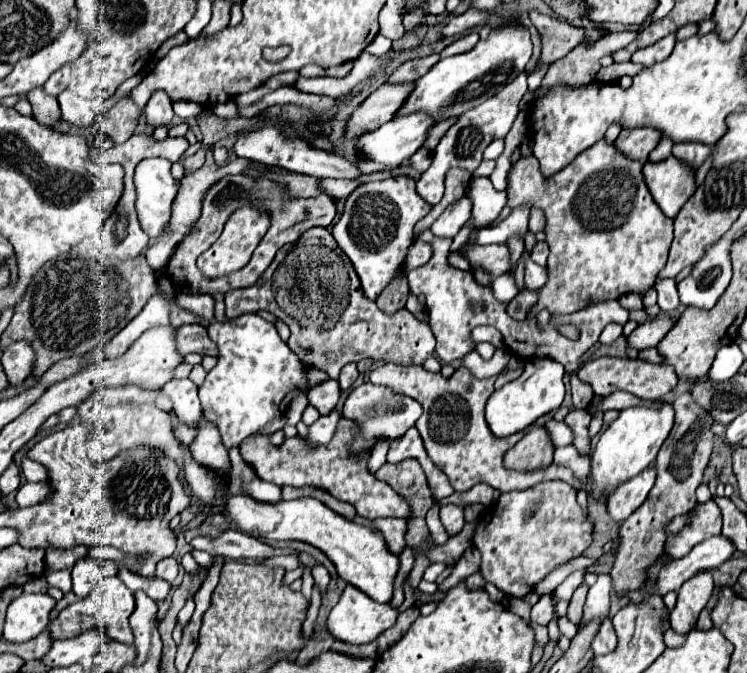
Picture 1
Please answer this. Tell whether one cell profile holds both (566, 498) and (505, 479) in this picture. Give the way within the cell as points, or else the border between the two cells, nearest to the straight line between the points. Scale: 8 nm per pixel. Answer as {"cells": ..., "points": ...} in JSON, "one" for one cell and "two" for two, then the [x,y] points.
{"cells":"two","points":[[500,493],[512,492],[513,490],[527,490],[527,488],[539,484],[539,482],[551,480],[566,482],[572,486],[572,489],[578,491]]}

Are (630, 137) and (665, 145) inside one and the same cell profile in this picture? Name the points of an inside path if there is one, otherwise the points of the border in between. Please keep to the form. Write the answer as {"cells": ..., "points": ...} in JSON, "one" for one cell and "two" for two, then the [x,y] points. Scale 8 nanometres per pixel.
{"cells":"two","points":[[648,161],[649,154],[657,147],[657,144],[659,144],[662,137]]}

